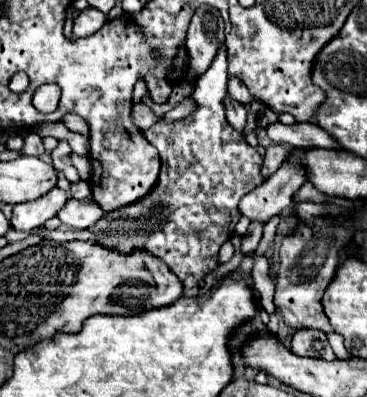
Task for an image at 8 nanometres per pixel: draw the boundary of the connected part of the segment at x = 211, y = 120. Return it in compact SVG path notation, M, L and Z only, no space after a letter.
M221 45L207 73L195 81L191 93L195 111L171 123L157 121L151 129L143 131L145 139L155 145L161 155L161 173L153 193L147 193L139 203L135 201L133 205L105 213L89 227L95 235L95 243L109 251L121 255L145 251L163 259L181 279L187 297L195 297L199 293L199 281L219 265L219 247L233 235L241 217L237 209L239 201L263 181L263 177L259 177L261 155L225 117L225 91L227 49Z

